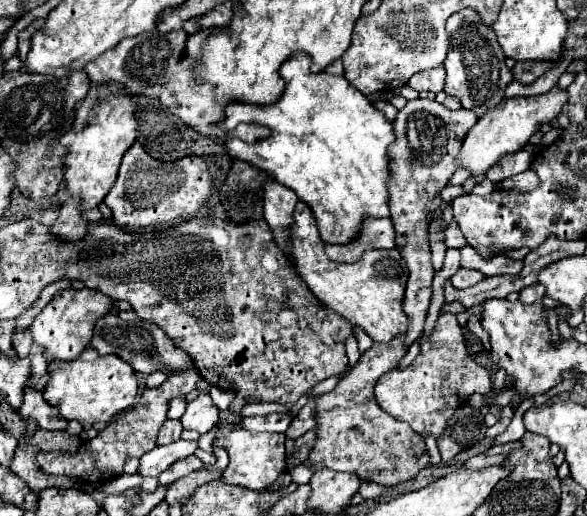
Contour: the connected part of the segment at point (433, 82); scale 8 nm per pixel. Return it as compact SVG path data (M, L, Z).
M437 67L431 71L421 71L417 75L413 75L409 79L409 87L413 87L415 91L431 91L431 93L439 93L443 91L443 81L445 81L445 69Z

